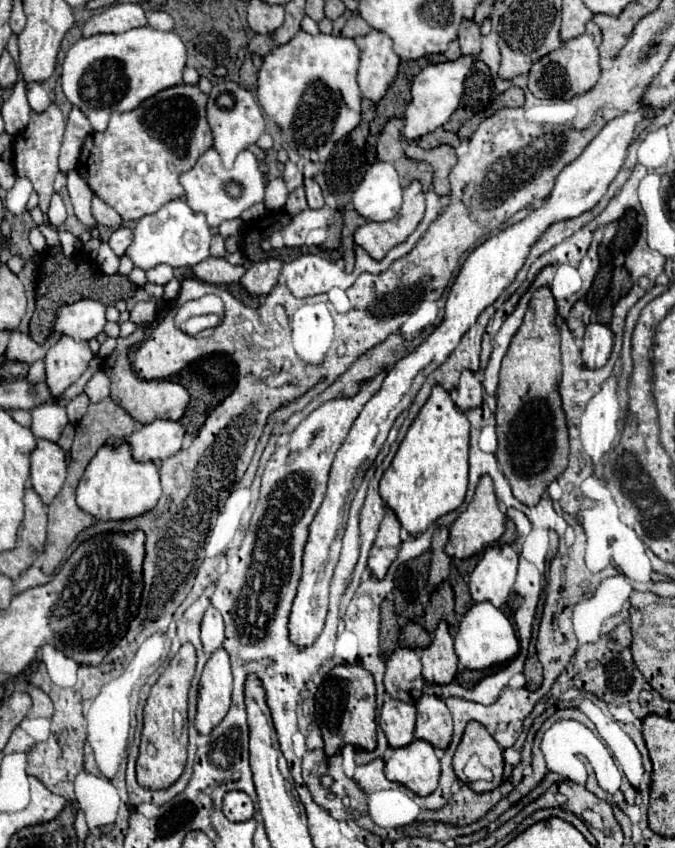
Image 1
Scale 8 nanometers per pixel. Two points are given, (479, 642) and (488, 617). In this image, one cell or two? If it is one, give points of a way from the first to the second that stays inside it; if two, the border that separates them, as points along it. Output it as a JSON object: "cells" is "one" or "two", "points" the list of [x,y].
{"cells":"one","points":[[484,630]]}

